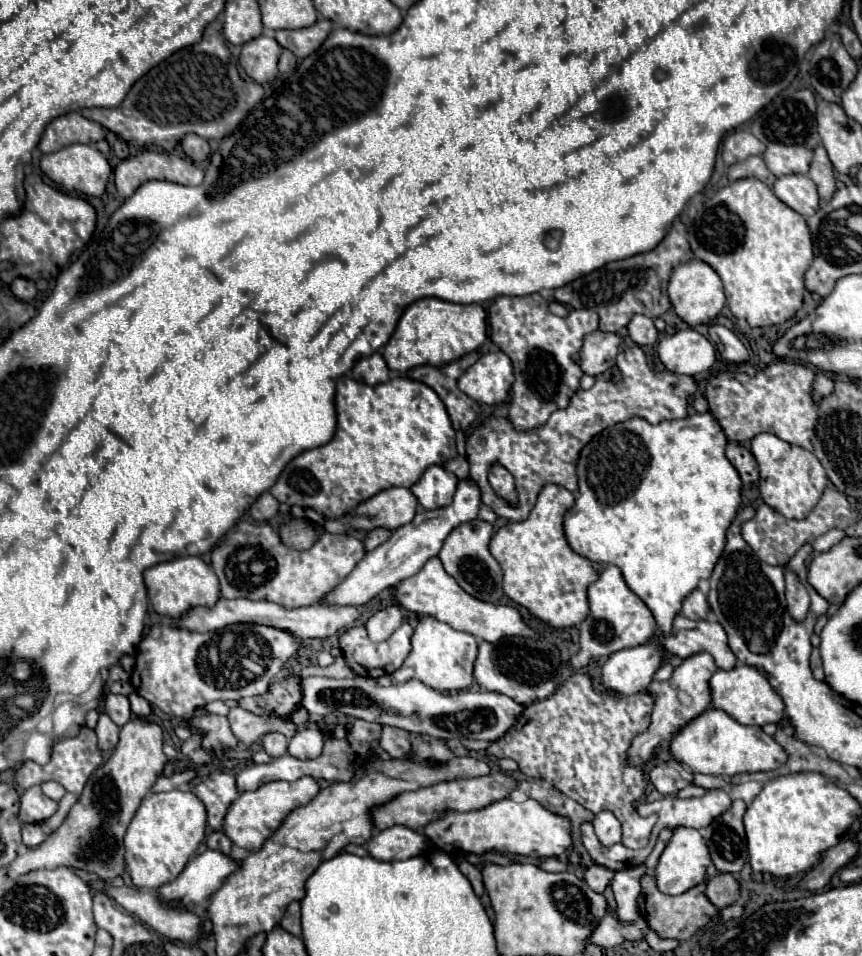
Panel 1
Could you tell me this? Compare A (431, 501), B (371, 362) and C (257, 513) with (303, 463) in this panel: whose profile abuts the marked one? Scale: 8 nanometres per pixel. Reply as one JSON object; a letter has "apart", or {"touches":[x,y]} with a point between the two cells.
{"A":{"touches":[423,473]},"B":{"touches":[367,383]},"C":{"touches":[274,497]}}

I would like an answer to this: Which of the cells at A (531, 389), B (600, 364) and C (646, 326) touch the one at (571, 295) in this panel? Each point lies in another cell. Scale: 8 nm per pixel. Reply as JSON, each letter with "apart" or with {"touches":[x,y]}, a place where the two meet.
{"A":{"touches":[591,311]},"B":{"touches":[609,331]},"C":{"touches":[636,313]}}

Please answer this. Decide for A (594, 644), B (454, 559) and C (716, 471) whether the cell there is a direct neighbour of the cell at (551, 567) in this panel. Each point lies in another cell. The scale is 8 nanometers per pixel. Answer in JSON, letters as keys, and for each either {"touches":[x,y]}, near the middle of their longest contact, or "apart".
{"A":{"touches":[587,596]},"B":{"touches":[497,562]},"C":{"touches":[567,540]}}

